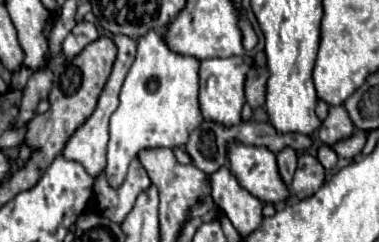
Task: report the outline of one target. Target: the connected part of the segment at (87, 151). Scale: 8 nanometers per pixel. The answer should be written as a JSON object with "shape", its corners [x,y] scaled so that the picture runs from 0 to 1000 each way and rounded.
{"shape":[[[301,145],[296,153],[306,202],[311,202],[311,236],[301,252],[301,285],[280,335],[280,360],[259,409],[259,442],[253,459],[237,475],[237,492],[179,574],[174,607],[169,607],[169,649],[174,657],[190,657],[190,665],[206,665],[227,690],[227,707],[237,723],[259,723],[274,707],[280,690],[280,599],[285,599],[285,492],[290,475],[301,467],[301,450],[311,442],[311,393],[317,393],[317,368],[322,368],[322,335],[332,326],[332,302],[343,293],[343,269],[354,260],[354,236],[359,236],[359,153],[332,153],[332,145]]]}

